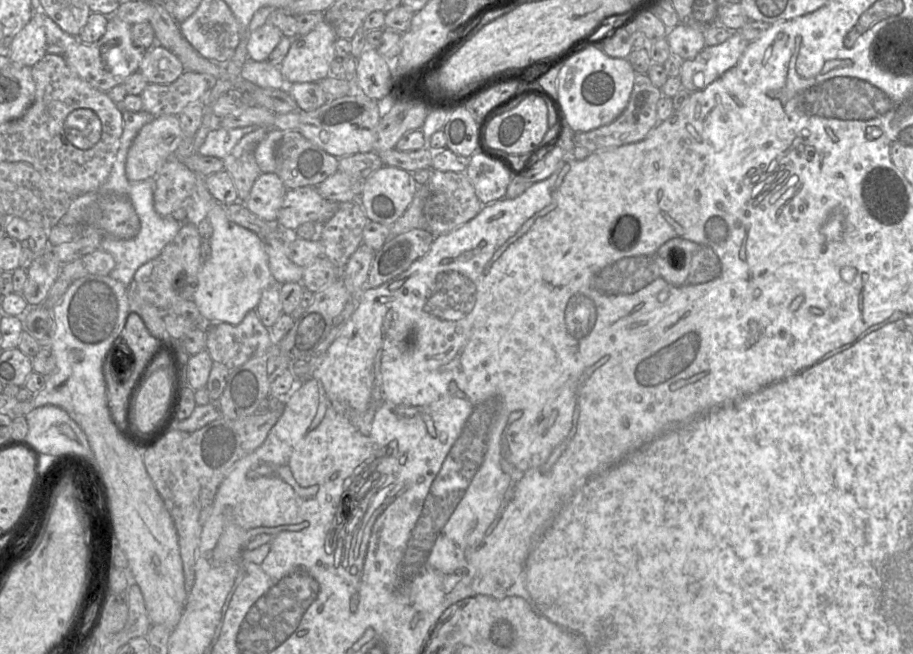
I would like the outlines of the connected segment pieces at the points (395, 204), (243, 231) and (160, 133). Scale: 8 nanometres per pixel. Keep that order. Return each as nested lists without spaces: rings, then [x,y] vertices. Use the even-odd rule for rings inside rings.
[[[384,165],[364,180],[359,204],[368,220],[390,226],[410,206],[417,189],[410,172]]]
[[[213,205],[205,216],[211,226],[210,258],[203,262],[192,300],[204,322],[239,324],[246,314],[255,309],[261,294],[275,280],[269,267],[264,240],[253,231],[229,220],[223,205]]]
[[[177,116],[154,117],[141,128],[128,150],[125,163],[127,179],[132,182],[154,179],[182,141],[183,132]]]

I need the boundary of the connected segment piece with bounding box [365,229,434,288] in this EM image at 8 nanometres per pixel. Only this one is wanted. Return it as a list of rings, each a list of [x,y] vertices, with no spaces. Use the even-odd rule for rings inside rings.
[[[412,229],[388,239],[385,244],[375,252],[365,288],[379,287],[406,271],[414,261],[429,251],[433,240],[434,235],[427,229]]]

